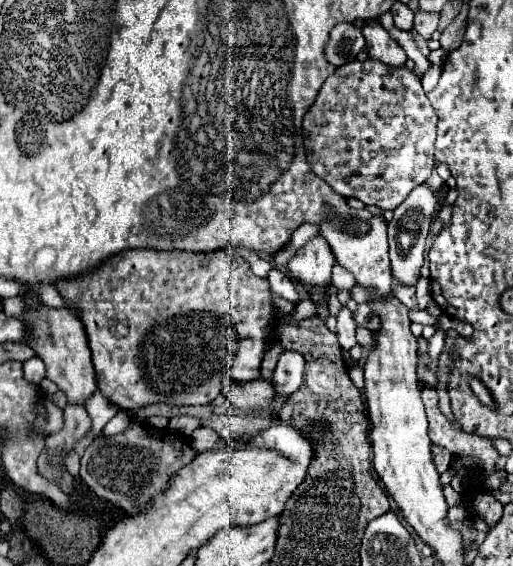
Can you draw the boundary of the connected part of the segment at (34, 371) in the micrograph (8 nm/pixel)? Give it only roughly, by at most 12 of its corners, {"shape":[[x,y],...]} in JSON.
{"shape":[[30,357],[24,365],[24,377],[38,383],[44,377],[44,363]]}

